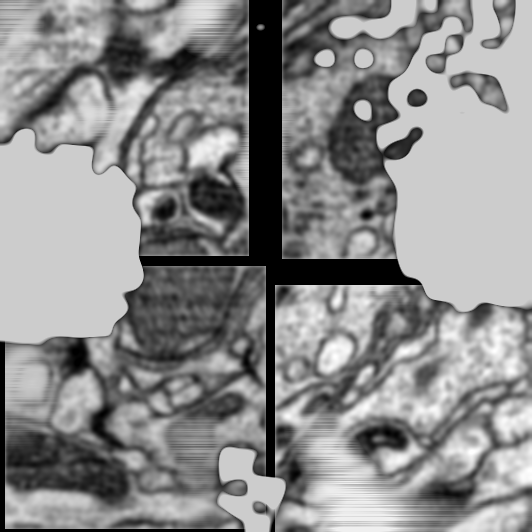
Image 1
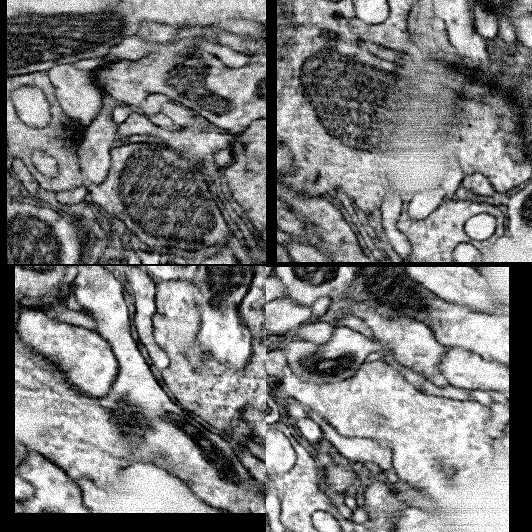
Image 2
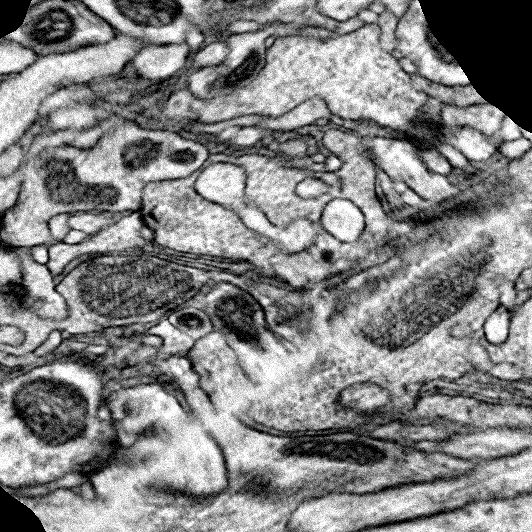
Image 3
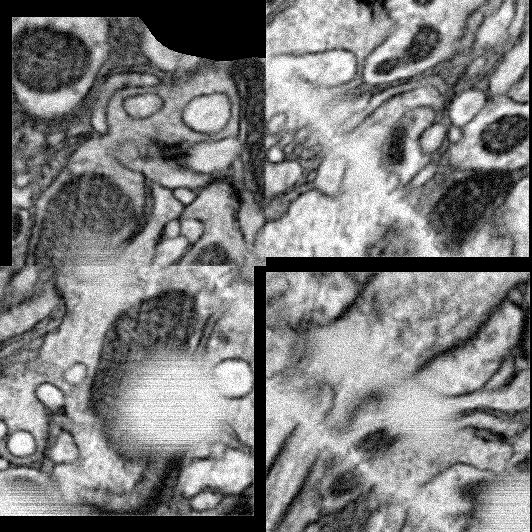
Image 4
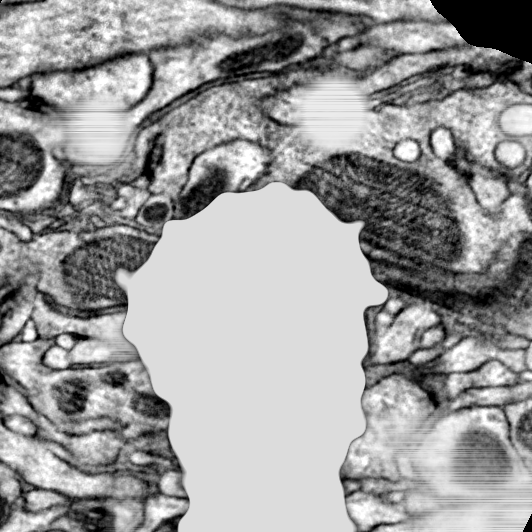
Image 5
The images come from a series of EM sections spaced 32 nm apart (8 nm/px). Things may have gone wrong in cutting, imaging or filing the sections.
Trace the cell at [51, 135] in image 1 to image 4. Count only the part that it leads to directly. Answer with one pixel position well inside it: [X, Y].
[462, 372]

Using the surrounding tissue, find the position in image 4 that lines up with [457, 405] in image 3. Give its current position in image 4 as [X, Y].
[27, 317]

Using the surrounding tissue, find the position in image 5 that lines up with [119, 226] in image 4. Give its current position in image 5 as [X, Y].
[92, 298]

